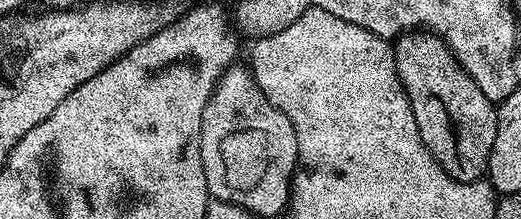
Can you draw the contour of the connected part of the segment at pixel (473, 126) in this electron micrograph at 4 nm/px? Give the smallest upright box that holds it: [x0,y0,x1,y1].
[394,33,498,181]

